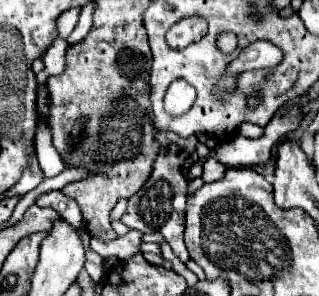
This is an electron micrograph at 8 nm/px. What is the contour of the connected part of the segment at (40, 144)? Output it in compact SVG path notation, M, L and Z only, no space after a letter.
M42 123L36 133L36 153L38 153L38 163L42 169L44 177L54 177L64 171L64 163L58 155L58 151L52 145L52 129L48 123Z

